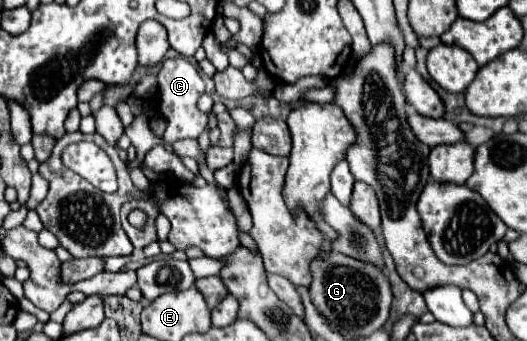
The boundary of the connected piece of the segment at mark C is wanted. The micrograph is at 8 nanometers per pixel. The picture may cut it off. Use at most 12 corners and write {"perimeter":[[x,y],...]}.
{"perimeter":[[185,57],[165,59],[155,111],[163,143],[198,139],[205,83]]}

